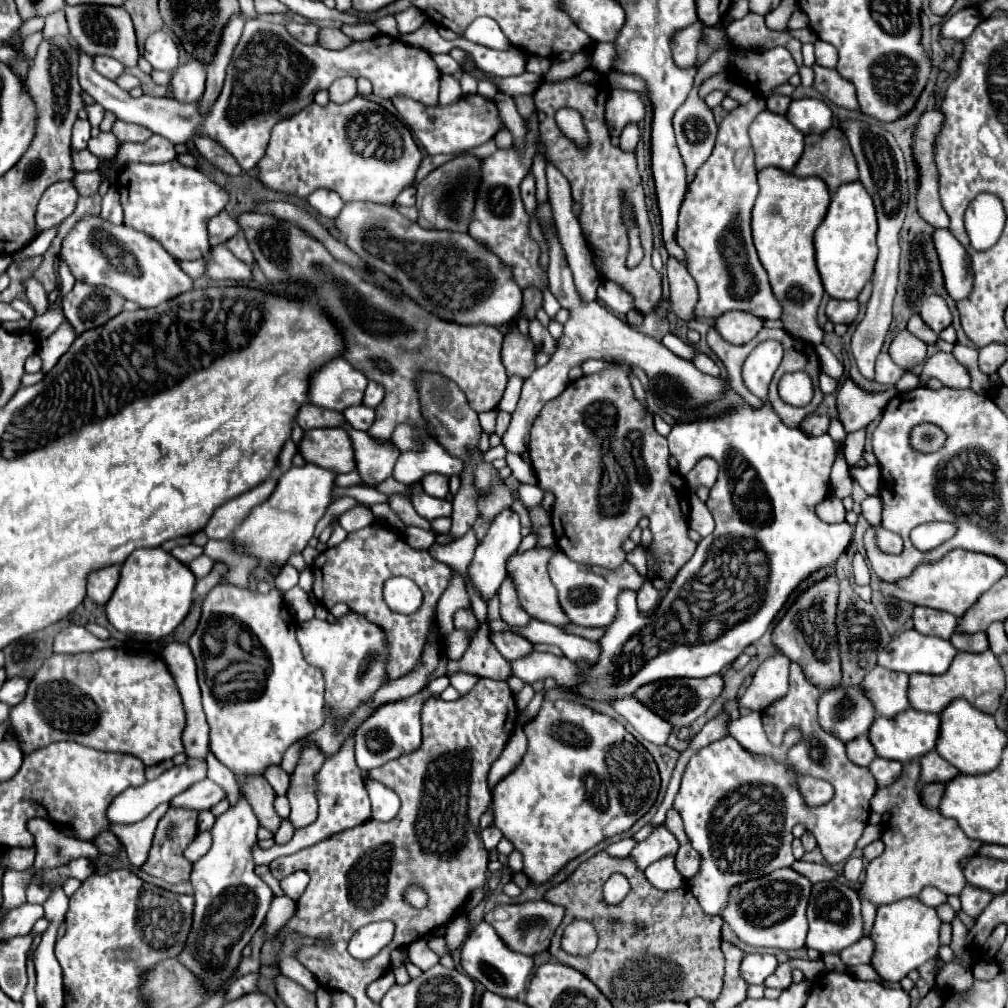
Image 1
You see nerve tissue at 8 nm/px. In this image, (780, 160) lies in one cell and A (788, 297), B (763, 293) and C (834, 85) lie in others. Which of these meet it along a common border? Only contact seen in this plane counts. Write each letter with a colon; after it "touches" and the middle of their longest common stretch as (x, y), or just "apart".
A: touches (776, 167)
B: touches (750, 139)
C: apart

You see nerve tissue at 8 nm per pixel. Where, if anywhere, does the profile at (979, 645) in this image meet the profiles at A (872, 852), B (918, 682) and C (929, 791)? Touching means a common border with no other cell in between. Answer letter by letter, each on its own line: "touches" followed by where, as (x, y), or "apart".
A: apart
B: touches (973, 652)
C: apart

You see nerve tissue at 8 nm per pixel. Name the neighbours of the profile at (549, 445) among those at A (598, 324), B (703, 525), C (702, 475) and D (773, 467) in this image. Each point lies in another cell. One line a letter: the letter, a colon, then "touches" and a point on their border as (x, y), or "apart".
A: touches (539, 412)
B: touches (688, 510)
C: touches (687, 484)
D: touches (685, 563)

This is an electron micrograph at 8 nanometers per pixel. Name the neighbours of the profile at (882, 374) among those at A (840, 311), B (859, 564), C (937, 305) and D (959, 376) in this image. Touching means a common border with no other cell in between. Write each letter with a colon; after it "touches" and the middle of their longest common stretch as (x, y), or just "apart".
A: apart
B: apart
C: apart
D: apart

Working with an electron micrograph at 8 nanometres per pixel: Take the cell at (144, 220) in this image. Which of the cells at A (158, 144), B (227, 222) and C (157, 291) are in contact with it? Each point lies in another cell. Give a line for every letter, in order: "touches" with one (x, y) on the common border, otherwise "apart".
A: touches (146, 162)
B: touches (207, 227)
C: touches (154, 238)

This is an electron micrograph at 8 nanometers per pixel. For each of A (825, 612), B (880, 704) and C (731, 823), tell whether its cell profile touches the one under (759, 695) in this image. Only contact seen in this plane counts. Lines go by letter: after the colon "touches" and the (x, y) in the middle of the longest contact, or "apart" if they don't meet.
A: touches (785, 655)
B: apart
C: touches (786, 691)

